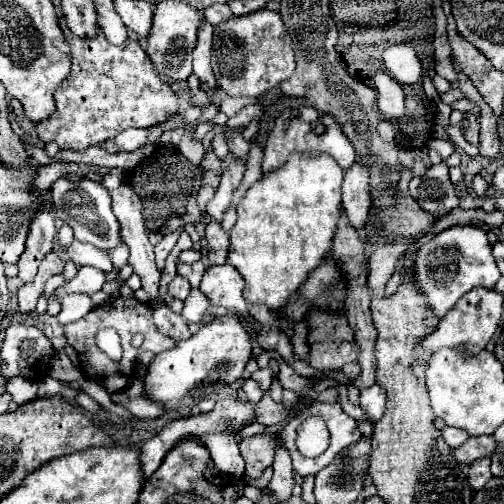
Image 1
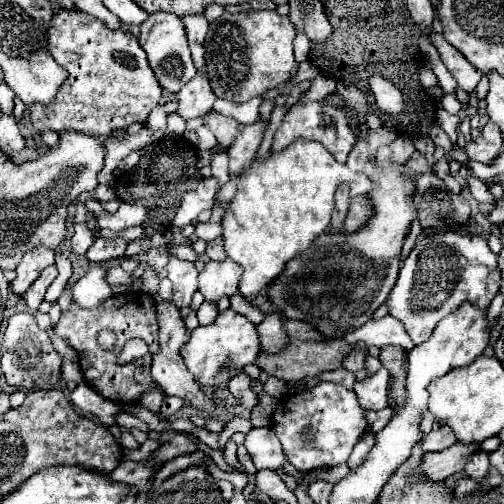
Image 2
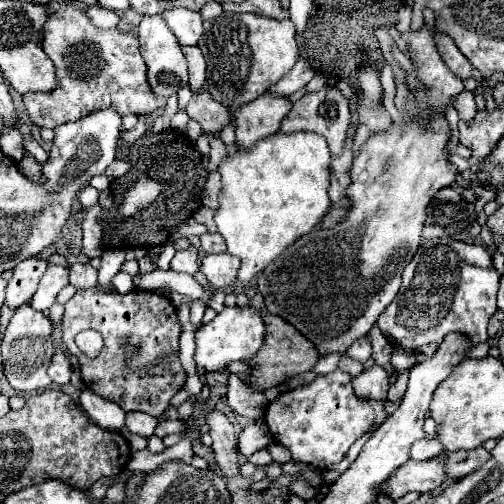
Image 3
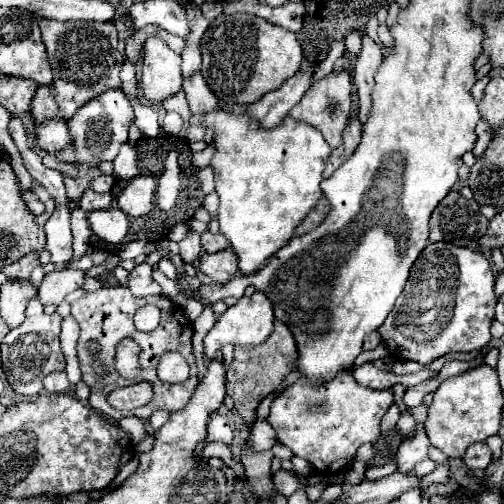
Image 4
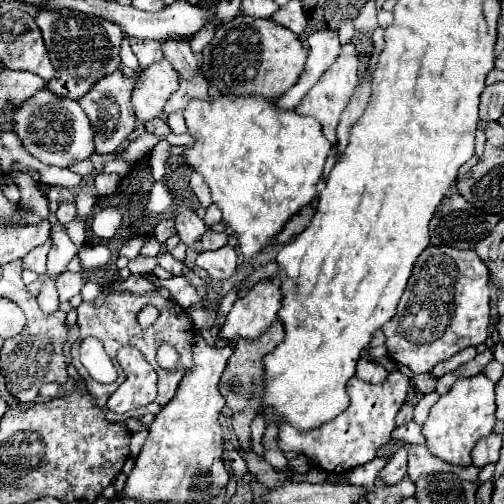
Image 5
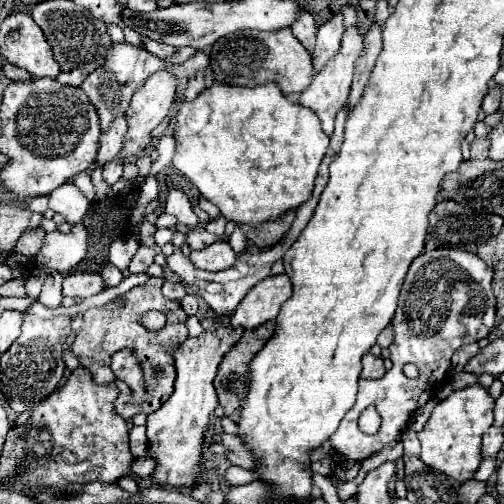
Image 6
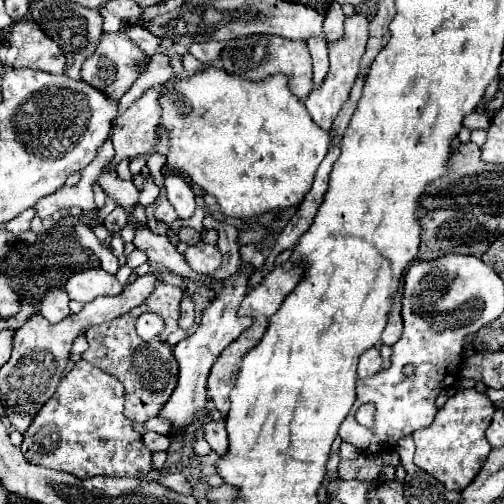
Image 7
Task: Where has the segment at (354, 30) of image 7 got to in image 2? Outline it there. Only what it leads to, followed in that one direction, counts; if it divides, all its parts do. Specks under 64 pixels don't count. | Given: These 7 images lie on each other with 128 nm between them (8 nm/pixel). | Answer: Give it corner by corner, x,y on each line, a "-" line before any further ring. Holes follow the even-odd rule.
316,102
316,104
302,104
302,106
294,106
290,108
290,112
286,112
282,126
276,130
274,134
274,144
272,144
272,152
280,152
282,148
286,148
288,144
292,144
298,138
308,138
308,140
318,140
324,144
324,148
336,158
336,162
346,164
346,158
352,150
352,144
356,142
356,136
350,128
350,122
346,118
346,114
342,110
336,110
334,106
328,106
324,102

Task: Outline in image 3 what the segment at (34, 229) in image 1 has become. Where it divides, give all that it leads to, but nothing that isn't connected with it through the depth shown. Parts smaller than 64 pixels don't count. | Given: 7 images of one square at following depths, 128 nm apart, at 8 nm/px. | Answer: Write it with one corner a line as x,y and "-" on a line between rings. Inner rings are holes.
28,258
28,260
20,262
14,268
14,274
6,286
6,306
16,310
22,304
26,304
34,296
34,292
38,288
38,280
46,268
48,268
48,264
40,262
36,258

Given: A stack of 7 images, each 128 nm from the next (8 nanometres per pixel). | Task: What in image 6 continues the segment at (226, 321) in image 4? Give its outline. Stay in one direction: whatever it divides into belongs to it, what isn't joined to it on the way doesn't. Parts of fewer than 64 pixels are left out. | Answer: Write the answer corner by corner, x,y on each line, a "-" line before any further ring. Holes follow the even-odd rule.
286,274
268,276
256,284
246,298
238,304
230,324
234,328
242,326
246,330
256,328
268,320
274,320
280,312
280,306
292,296
292,282

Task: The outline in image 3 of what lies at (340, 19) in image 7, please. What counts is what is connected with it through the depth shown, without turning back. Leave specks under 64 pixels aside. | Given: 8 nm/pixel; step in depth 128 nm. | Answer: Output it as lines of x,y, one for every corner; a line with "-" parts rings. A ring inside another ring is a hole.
266,92
256,100
244,104
228,118
228,124
236,128
236,144
240,148
252,148
258,140
276,134
290,108
292,102
288,96
272,92

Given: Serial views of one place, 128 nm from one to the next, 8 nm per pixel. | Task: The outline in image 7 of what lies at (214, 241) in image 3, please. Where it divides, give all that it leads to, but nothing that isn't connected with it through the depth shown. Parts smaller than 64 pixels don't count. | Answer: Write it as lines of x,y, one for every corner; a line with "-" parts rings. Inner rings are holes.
182,226
176,230
176,236
178,236
178,242
184,242
186,246
194,246
200,242
200,232
196,232
194,228

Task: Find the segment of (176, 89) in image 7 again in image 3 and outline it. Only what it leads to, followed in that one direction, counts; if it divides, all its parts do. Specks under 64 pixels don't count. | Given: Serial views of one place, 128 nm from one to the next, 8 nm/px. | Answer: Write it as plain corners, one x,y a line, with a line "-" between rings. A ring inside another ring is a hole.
278,132
256,142
250,150
236,150
220,162
222,190
214,222
228,244
228,252
242,260
240,282
256,278
294,240
322,220
330,206
330,158
328,144
320,134

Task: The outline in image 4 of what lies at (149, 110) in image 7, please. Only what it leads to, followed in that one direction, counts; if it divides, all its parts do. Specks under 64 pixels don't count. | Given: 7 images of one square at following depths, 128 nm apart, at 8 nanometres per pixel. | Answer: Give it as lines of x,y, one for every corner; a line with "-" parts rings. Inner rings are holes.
148,38
142,60
142,100
160,104
164,98
176,94
182,86
180,56
172,52
164,40
-
86,190
84,196
80,198
80,208
86,210
86,212
94,212
94,210
110,208
110,202
112,202
112,194
110,194
110,192
98,194
98,192
90,192
90,190

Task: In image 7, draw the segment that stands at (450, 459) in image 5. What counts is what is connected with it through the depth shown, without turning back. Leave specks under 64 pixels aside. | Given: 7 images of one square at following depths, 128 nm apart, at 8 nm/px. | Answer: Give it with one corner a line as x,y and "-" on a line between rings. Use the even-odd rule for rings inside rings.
460,390
444,404
444,408
438,410
430,428
418,430
412,436
416,442
416,466
450,490
464,490
476,478
484,460
488,458
488,452
492,450
486,440
486,430
494,410
496,408
486,394
478,390

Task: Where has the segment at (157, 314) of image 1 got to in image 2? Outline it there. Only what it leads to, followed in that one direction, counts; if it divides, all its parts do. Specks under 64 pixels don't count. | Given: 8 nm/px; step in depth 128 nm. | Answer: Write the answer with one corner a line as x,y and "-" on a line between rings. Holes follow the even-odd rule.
90,199
85,203
87,209
96,214
98,226
100,228
110,228
110,230
124,230
128,226
136,226
142,224
142,220
146,218
146,210
142,204
126,204
122,202
116,214
110,214
102,208
97,201
-
146,268
144,274
142,274
142,280
144,280
144,292
154,296
156,300
156,310
158,310
158,322
160,322
160,350
156,352
154,356
154,366
152,366
152,378
156,384
160,384
164,388
164,392
168,396
178,396
178,398
184,398
184,400
190,400
190,404
204,412
204,414
210,414
214,410
214,402
200,390
200,386
196,384
196,380
192,380
192,374
188,372
188,368
184,368
184,362
180,362
180,348
188,342
188,328
184,326
184,322
180,320
180,312
178,308
172,304
172,302
164,302
160,296
158,296
158,276
154,272
154,268

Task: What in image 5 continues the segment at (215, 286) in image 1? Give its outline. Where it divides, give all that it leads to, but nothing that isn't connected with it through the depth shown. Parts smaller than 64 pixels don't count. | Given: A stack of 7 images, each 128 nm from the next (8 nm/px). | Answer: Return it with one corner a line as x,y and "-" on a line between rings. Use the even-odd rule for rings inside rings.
228,244
214,252
200,252
196,258
196,266
204,268
212,280
226,280
236,270
236,252

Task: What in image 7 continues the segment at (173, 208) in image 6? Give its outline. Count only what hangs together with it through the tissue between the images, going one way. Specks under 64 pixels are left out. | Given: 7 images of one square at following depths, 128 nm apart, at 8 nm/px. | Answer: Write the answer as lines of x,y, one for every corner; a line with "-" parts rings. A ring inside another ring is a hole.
166,174
164,186
166,186
166,192
168,192
168,200
176,208
178,218
182,218
182,220
190,218
194,214
194,208
196,208
194,190
190,188
190,184
178,174

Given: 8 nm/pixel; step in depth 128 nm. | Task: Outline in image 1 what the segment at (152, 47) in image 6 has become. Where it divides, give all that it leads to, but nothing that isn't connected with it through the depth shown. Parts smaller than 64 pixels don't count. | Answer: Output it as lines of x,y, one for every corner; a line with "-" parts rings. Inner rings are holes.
224,130
224,136
226,136
226,140
228,140
228,148
230,148
230,152
232,152
236,158
246,160
248,150
250,150
250,144
242,138
242,134
236,132
236,130

